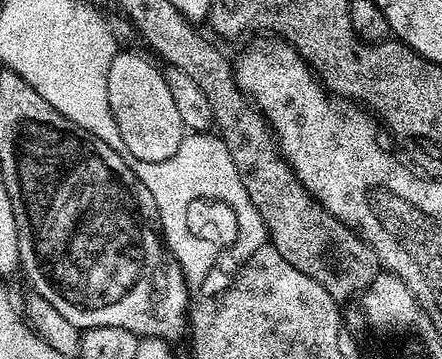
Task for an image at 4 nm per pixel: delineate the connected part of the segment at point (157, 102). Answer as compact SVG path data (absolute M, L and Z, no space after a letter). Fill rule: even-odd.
M117 51L108 75L108 97L114 122L118 122L118 134L122 134L122 142L126 142L126 150L134 158L142 158L142 162L166 162L182 146L186 129L182 114L178 114L178 102L170 94L168 77L146 57Z

